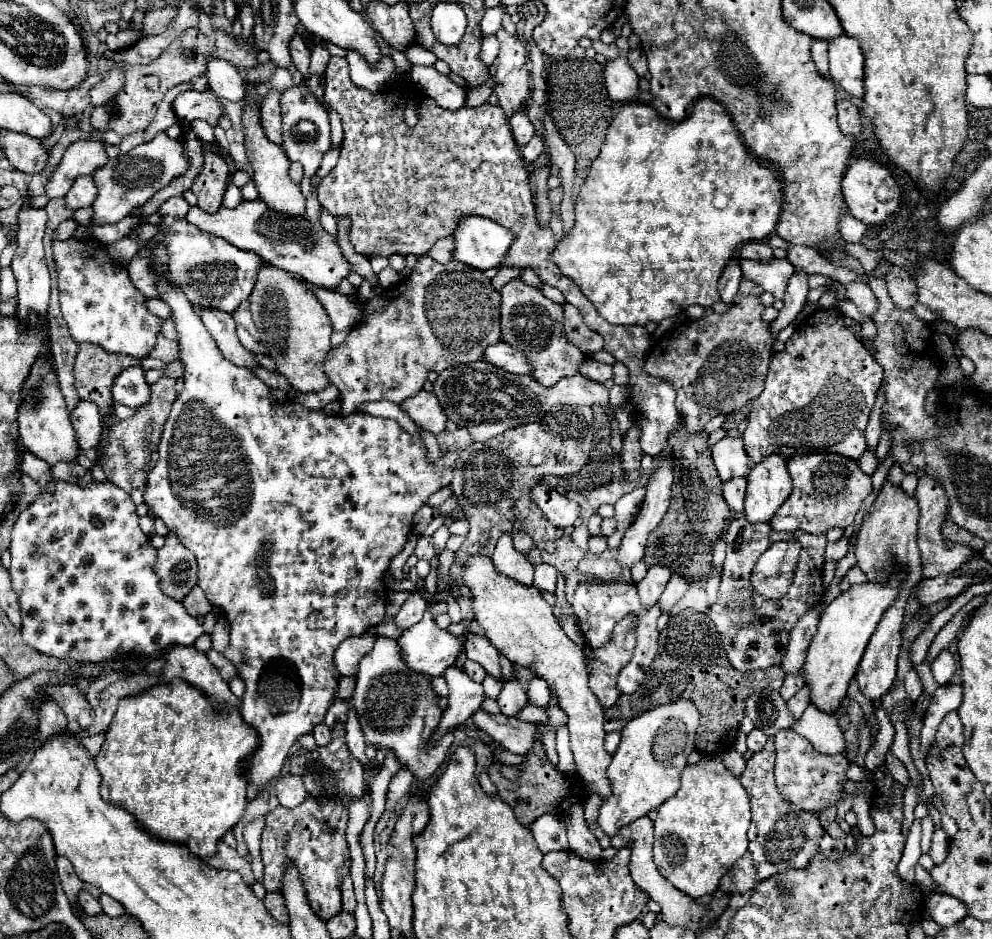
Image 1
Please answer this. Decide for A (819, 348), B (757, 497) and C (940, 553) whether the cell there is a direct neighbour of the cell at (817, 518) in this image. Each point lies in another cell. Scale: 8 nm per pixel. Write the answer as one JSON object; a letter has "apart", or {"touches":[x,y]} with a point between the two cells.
{"A":{"touches":[824,452]},"B":{"touches":[791,489]},"C":"apart"}

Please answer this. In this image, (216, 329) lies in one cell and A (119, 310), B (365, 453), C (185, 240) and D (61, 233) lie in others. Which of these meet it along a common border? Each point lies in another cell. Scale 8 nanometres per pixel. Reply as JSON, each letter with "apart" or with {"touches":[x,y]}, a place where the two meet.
{"A":"apart","B":{"touches":[217,345]},"C":{"touches":[215,308]},"D":"apart"}

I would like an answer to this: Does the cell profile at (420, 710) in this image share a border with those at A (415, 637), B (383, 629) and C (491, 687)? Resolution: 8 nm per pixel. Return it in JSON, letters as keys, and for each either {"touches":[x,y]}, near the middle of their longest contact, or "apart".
{"A":{"touches":[406,662]},"B":{"touches":[387,637]},"C":"apart"}

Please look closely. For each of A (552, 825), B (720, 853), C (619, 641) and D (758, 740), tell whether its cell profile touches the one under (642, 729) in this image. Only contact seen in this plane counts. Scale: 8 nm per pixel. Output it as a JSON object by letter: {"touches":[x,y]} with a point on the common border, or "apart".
{"A":"apart","B":{"touches":[677,791]},"C":"apart","D":"apart"}

